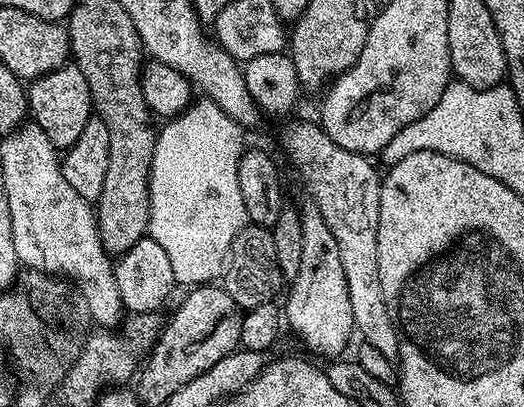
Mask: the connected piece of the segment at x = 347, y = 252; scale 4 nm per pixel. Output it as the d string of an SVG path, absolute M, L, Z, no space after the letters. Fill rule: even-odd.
M299 122L283 134L283 146L299 169L305 185L311 189L310 201L319 209L341 254L341 269L345 271L345 288L349 288L349 308L353 308L353 324L362 341L373 344L381 356L399 357L399 333L381 296L381 276L377 268L377 224L379 223L380 171L371 167L372 159L353 154L333 144L322 125Z

